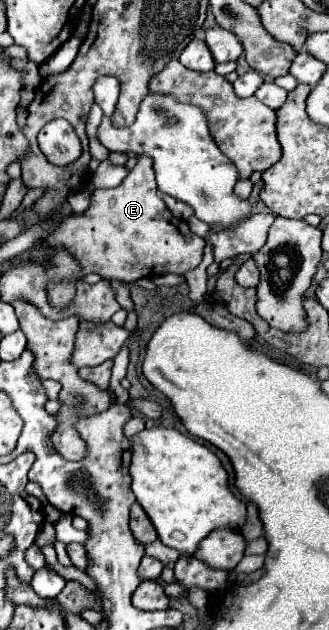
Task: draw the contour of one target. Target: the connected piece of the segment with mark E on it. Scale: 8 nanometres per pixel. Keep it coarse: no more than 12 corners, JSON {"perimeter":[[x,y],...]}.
{"perimeter":[[152,158],[46,238],[84,274],[184,276],[206,242],[158,196]]}

